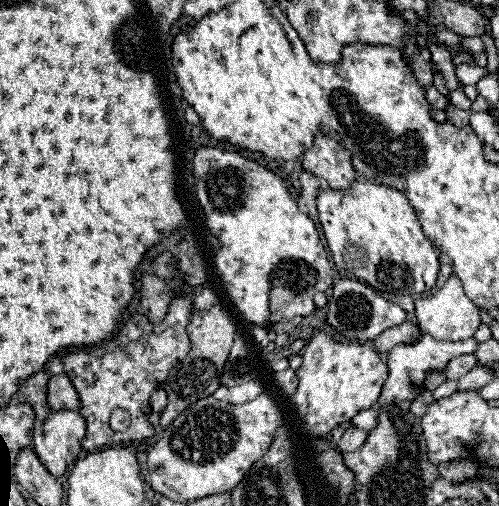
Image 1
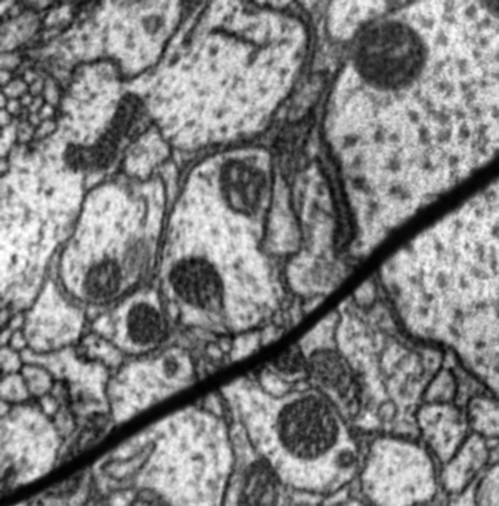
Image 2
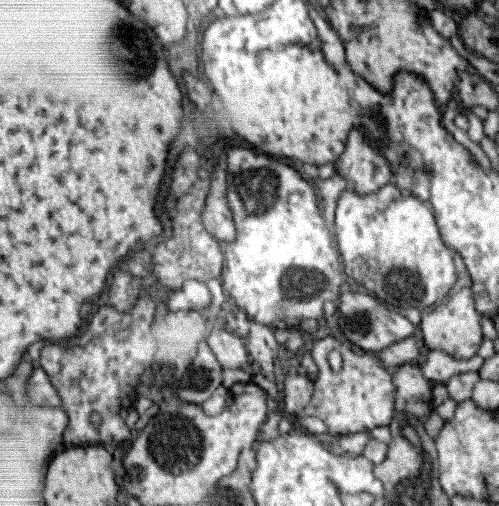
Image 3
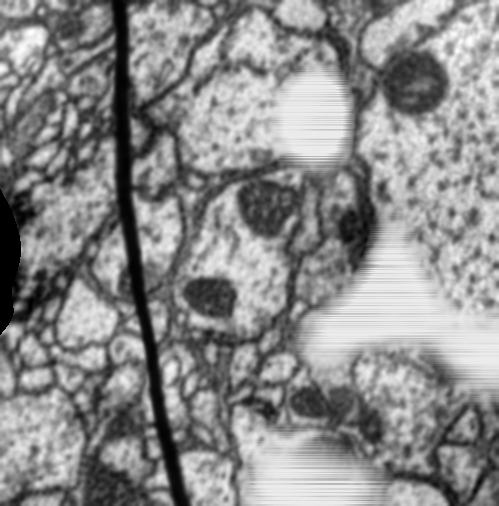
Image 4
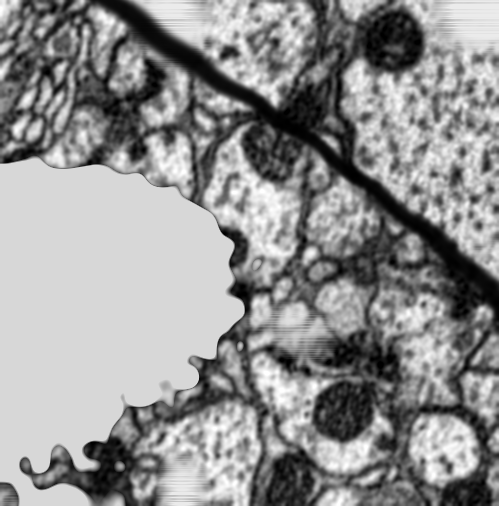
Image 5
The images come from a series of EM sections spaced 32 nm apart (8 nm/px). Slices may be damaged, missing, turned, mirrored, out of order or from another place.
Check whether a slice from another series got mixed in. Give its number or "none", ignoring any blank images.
none

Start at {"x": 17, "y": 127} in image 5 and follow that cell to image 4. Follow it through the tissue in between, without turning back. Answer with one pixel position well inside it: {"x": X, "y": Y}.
{"x": 37, "y": 160}

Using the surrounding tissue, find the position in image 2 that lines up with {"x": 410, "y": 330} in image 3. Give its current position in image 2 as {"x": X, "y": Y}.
{"x": 94, "y": 326}

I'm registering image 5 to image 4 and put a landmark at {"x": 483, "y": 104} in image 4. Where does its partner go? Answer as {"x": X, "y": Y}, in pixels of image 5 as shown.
{"x": 458, "y": 57}

